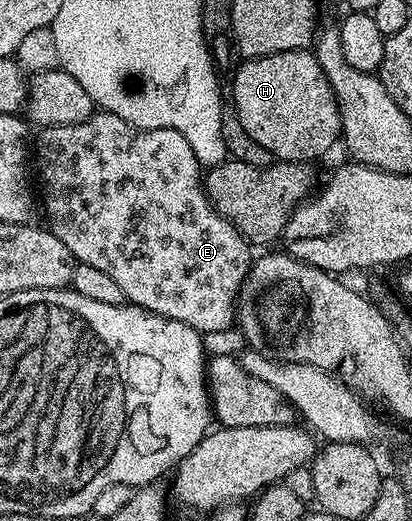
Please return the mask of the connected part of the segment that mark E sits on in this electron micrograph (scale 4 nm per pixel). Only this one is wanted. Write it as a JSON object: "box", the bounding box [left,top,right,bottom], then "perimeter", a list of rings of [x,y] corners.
{"box":[33,110,253,334],"perimeter":[[[96,110],[92,112],[89,118],[85,118],[81,122],[76,124],[66,124],[65,126],[53,126],[52,128],[44,127],[43,132],[39,136],[39,141],[34,141],[33,144],[33,164],[39,167],[39,184],[37,180],[37,188],[43,191],[43,208],[47,211],[46,223],[49,225],[49,231],[53,233],[57,238],[61,238],[61,242],[65,242],[65,246],[71,252],[71,255],[75,257],[76,261],[81,264],[88,264],[94,266],[96,270],[105,270],[105,274],[109,274],[109,278],[114,278],[117,282],[117,286],[121,286],[124,297],[130,303],[134,304],[137,308],[144,308],[146,312],[152,312],[158,316],[164,316],[170,320],[176,320],[177,322],[185,322],[185,326],[195,328],[199,333],[204,334],[206,332],[221,331],[226,328],[232,327],[237,320],[237,301],[239,298],[239,288],[245,282],[247,272],[251,269],[251,262],[253,259],[252,245],[246,240],[241,233],[230,224],[222,214],[215,209],[214,204],[211,203],[211,198],[207,194],[205,187],[205,169],[200,164],[197,154],[193,154],[193,146],[189,146],[189,142],[185,142],[185,138],[181,134],[177,134],[177,130],[169,130],[168,128],[162,128],[161,130],[149,130],[148,128],[134,128],[129,122],[125,122],[125,118],[117,118],[117,114],[112,112],[105,112],[102,110]]]}

